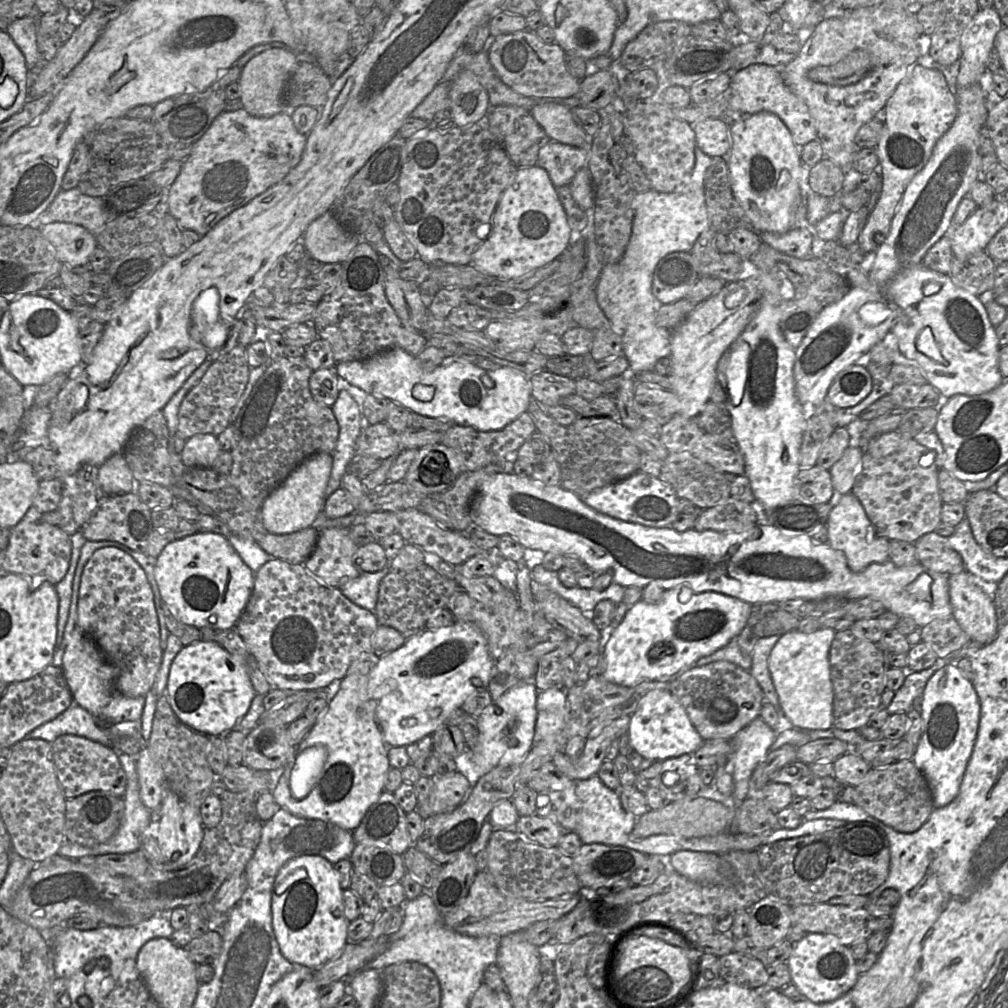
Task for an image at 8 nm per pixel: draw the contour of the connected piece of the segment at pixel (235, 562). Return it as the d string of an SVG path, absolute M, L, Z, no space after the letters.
M199 531L168 543L156 558L154 574L161 599L175 617L185 624L214 630L235 627L250 599L255 578L227 537Z

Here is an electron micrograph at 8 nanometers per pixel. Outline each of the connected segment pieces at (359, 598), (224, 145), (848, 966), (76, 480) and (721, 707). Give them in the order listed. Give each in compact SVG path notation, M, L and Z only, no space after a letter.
M390 559L383 569L376 572L361 572L359 576L347 581L339 589L350 601L375 613L380 582L389 571Z
M244 108L223 111L204 135L192 144L191 153L182 162L179 175L168 190L164 191L162 202L166 202L167 212L177 220L179 227L193 230L203 237L231 212L281 182L301 161L306 142L307 135L297 131L290 111L285 110L268 118L252 116Z
M807 933L794 944L792 953L787 960L791 973L791 983L798 988L805 999L814 1003L831 1002L848 993L859 979L856 962L849 946L842 944L834 935L822 933Z
M84 464L63 478L63 495L56 510L62 515L59 527L69 536L81 530L99 499L105 496L99 488L98 467Z
M729 661L690 667L669 680L668 691L678 699L704 741L733 739L740 730L760 717L765 702L763 690L749 670Z

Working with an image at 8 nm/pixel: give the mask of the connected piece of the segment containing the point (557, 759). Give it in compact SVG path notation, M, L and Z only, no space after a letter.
M630 716L611 721L606 726L593 728L586 738L582 755L576 761L570 760L563 751L557 752L552 762L555 767L573 781L585 780L597 775L605 753L611 742L627 733Z

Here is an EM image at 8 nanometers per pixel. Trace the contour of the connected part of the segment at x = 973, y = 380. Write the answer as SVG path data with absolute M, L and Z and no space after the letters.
M918 264L910 268L900 271L887 285L887 296L901 309L901 314L895 319L895 323L891 328L890 335L894 338L899 357L914 363L923 371L927 382L931 384L945 399L949 399L955 395L975 396L989 392L1004 381L999 370L998 356L1000 344L996 335L995 327L990 323L984 303L979 297L958 287L950 277L938 271L931 270L923 264Z

